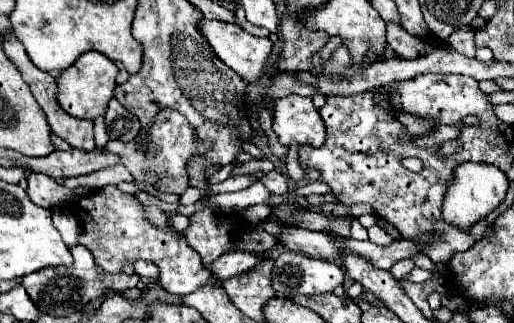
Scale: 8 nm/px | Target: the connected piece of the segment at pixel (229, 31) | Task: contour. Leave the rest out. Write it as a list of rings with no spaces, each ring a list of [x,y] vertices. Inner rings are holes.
[[[204,19],[200,27],[202,27],[202,35],[208,39],[208,43],[214,49],[218,59],[222,59],[236,73],[240,73],[240,77],[246,79],[248,83],[260,83],[260,77],[264,75],[264,69],[266,69],[266,61],[268,61],[268,57],[272,53],[272,41],[270,39],[254,37],[254,35],[246,33],[240,25],[224,23],[224,21],[208,21],[208,19]]]

